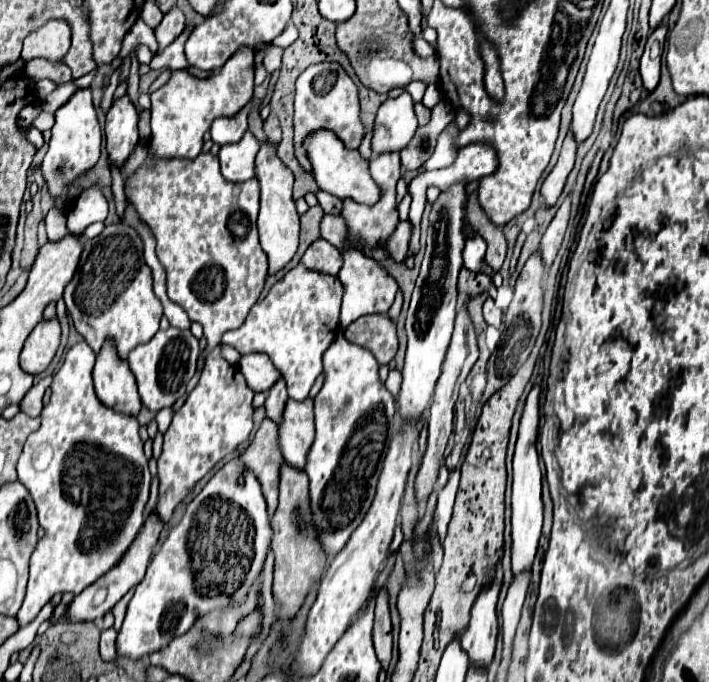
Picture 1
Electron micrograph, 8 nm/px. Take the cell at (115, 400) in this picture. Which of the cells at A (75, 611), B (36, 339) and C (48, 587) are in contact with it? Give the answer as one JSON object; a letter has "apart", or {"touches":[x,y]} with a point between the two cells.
{"A":"apart","B":"apart","C":{"touches":[99,398]}}

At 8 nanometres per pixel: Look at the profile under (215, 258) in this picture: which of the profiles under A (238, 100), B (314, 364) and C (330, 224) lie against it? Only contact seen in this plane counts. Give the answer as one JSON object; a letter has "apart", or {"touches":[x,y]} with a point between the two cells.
{"A":{"touches":[172,158]},"B":{"touches":[241,324]},"C":"apart"}

